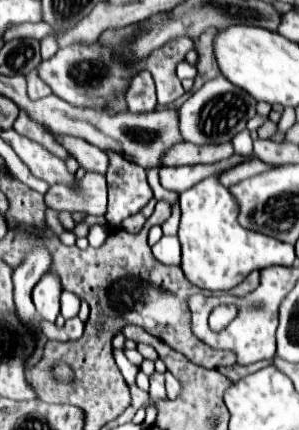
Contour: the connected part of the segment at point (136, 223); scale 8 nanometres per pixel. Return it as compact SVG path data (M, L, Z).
M151 199L151 201L147 203L147 207L145 207L143 211L139 211L137 215L127 217L127 221L123 221L123 223L121 223L121 227L123 227L123 229L127 229L129 233L139 233L139 231L141 231L141 227L145 225L145 221L151 217L153 209L155 209L155 199Z

